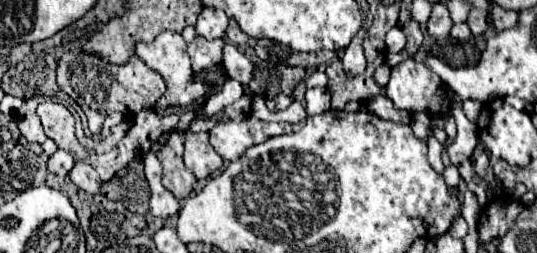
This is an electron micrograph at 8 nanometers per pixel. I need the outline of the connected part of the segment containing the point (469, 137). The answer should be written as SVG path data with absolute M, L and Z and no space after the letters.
M461 106L453 110L453 118L457 124L457 136L453 140L453 144L447 146L447 154L451 158L451 162L455 166L459 166L463 160L471 158L477 146L477 126L473 122L467 120L467 116L463 114Z

